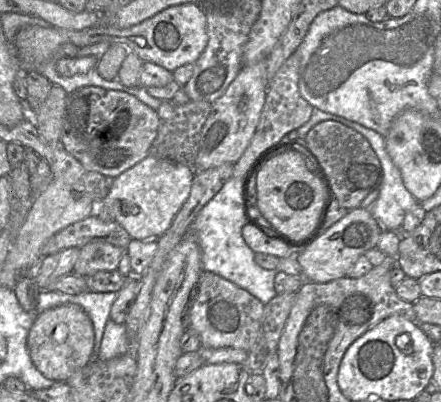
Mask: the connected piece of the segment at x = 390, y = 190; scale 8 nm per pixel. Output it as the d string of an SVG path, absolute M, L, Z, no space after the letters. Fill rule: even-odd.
M313 107L312 109L310 119L304 125L300 126L297 129L299 138L304 138L313 126L315 126L319 122L327 120L342 123L347 127L350 127L358 133L362 134L368 140L371 148L375 152L381 164L383 170L383 180L381 186L379 187L378 198L367 209L376 220L382 231L396 231L401 233L401 226L406 213L409 212L413 207L415 207L416 204L419 204L419 202L417 202L415 198L405 188L398 168L394 165L385 149L385 138L378 134L376 131L366 128L356 122L353 122L338 115L323 112L315 107Z

